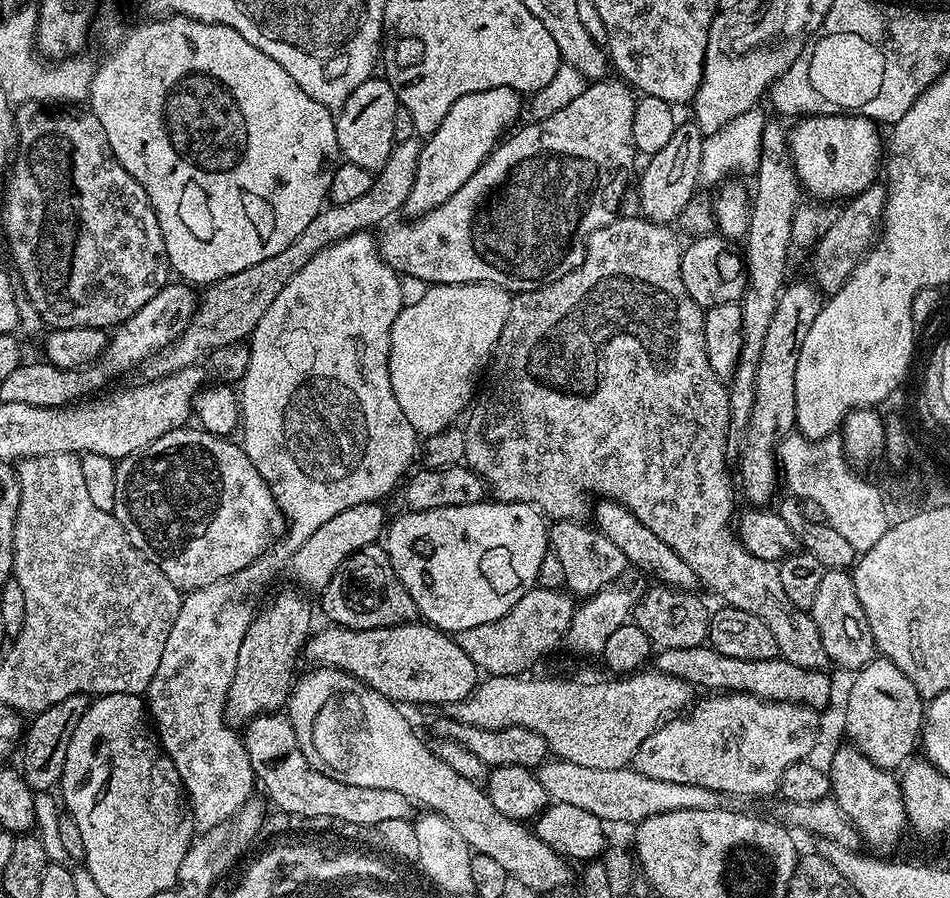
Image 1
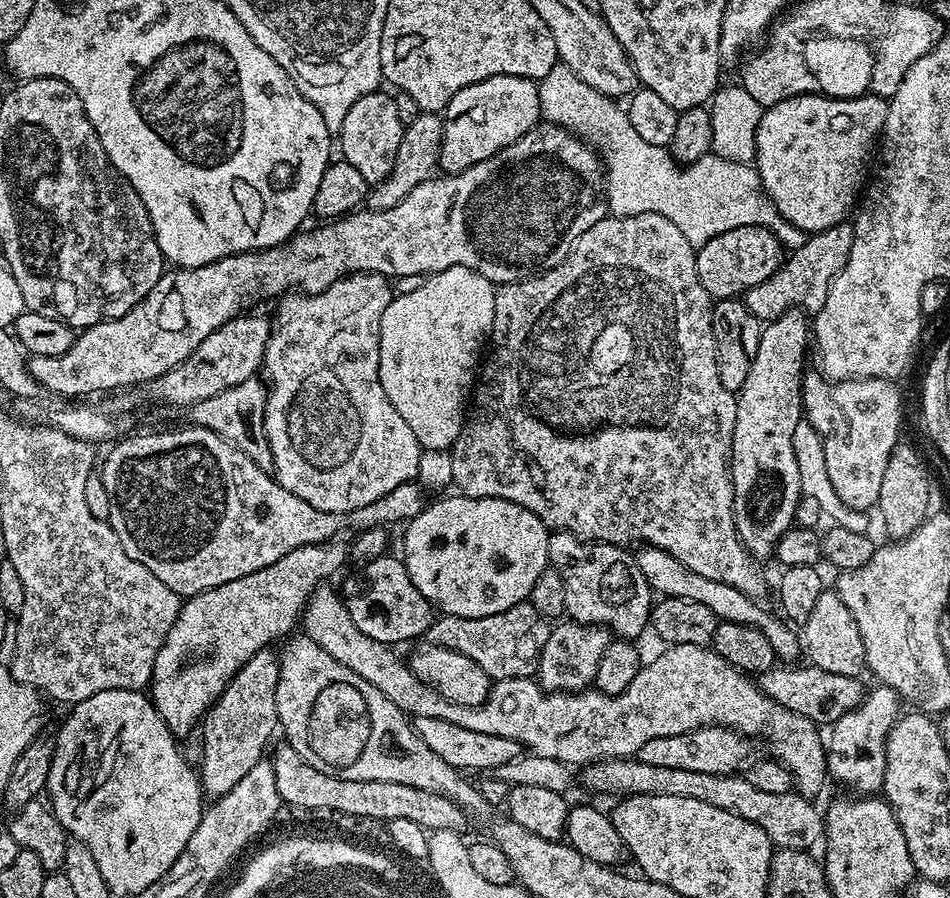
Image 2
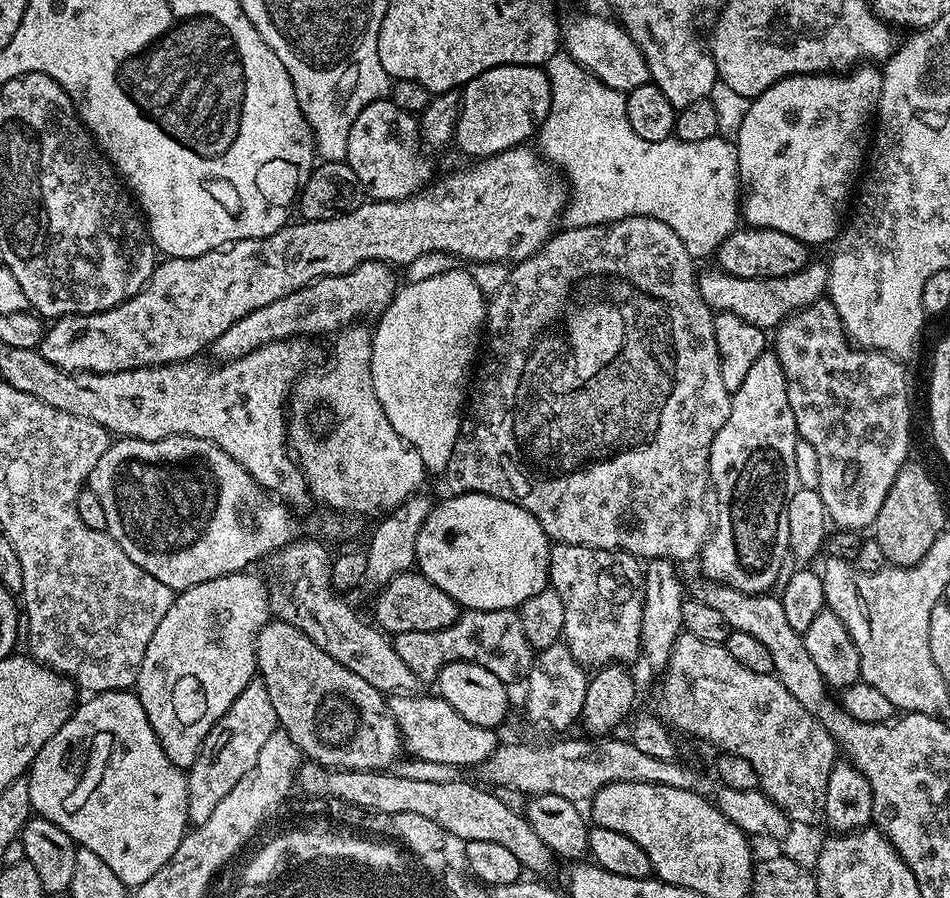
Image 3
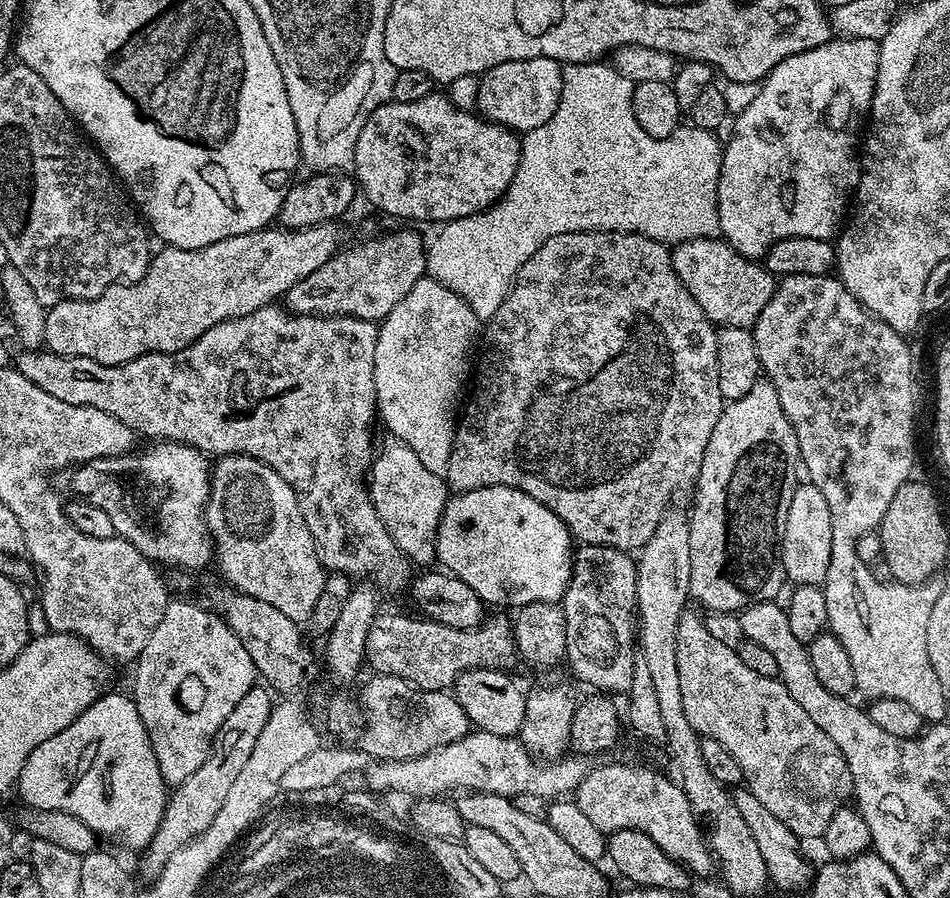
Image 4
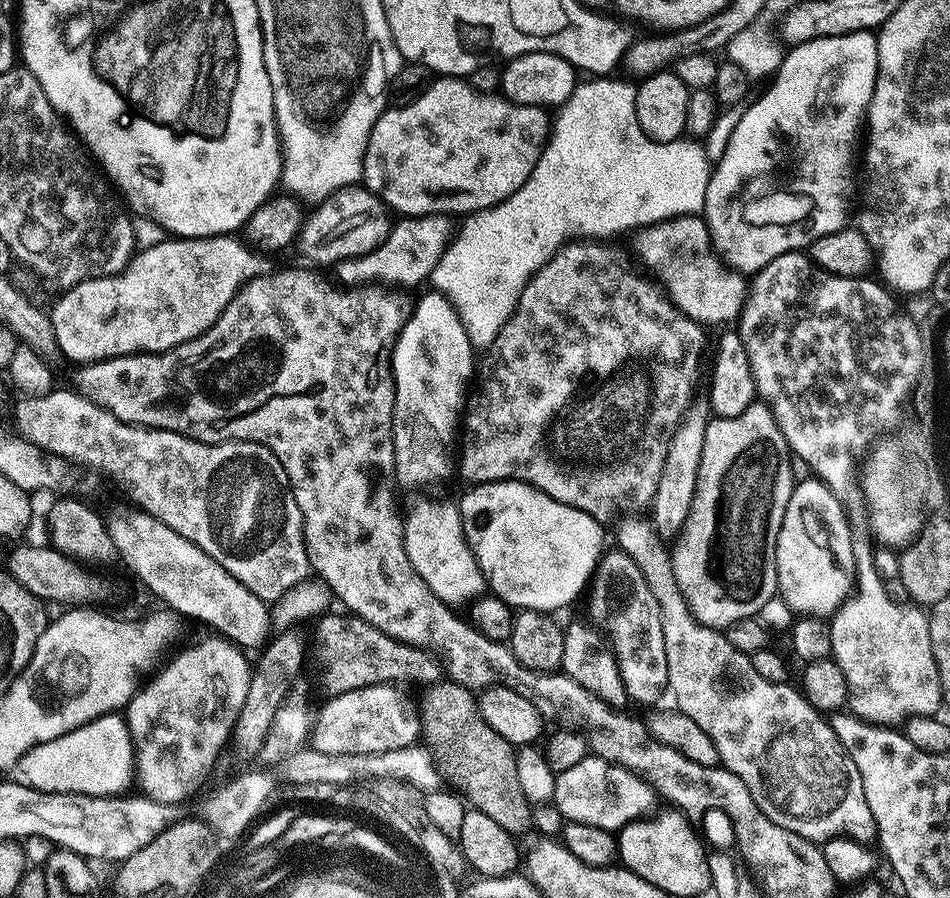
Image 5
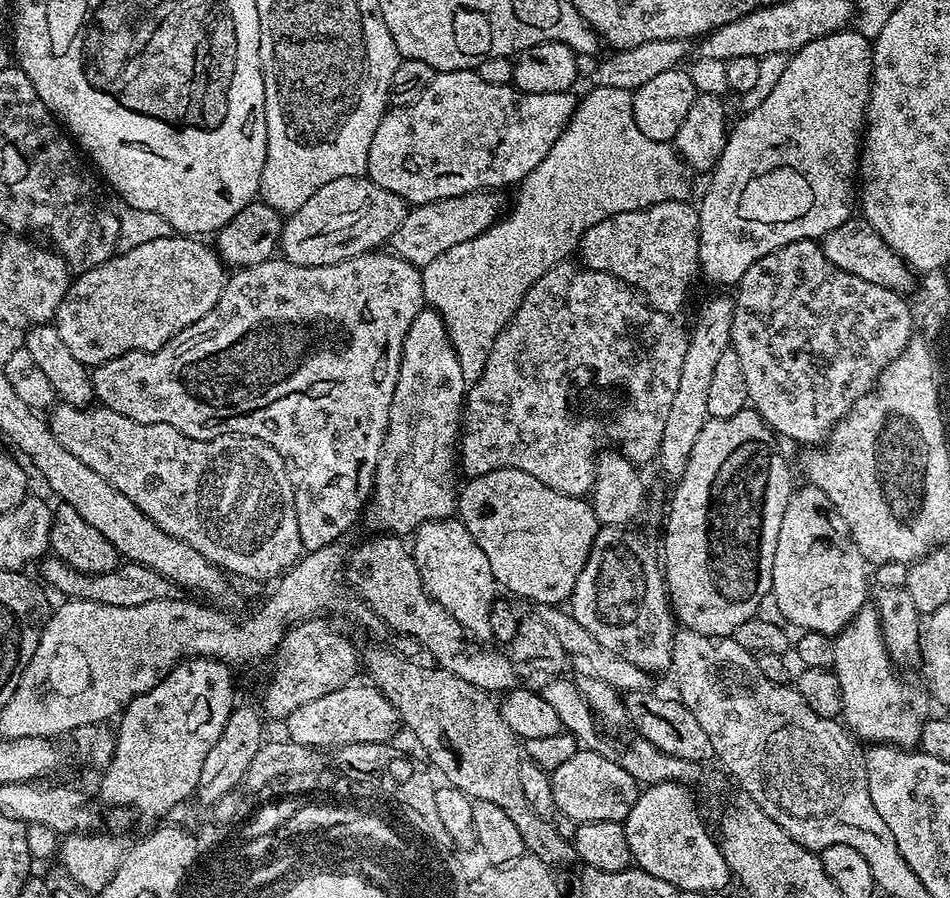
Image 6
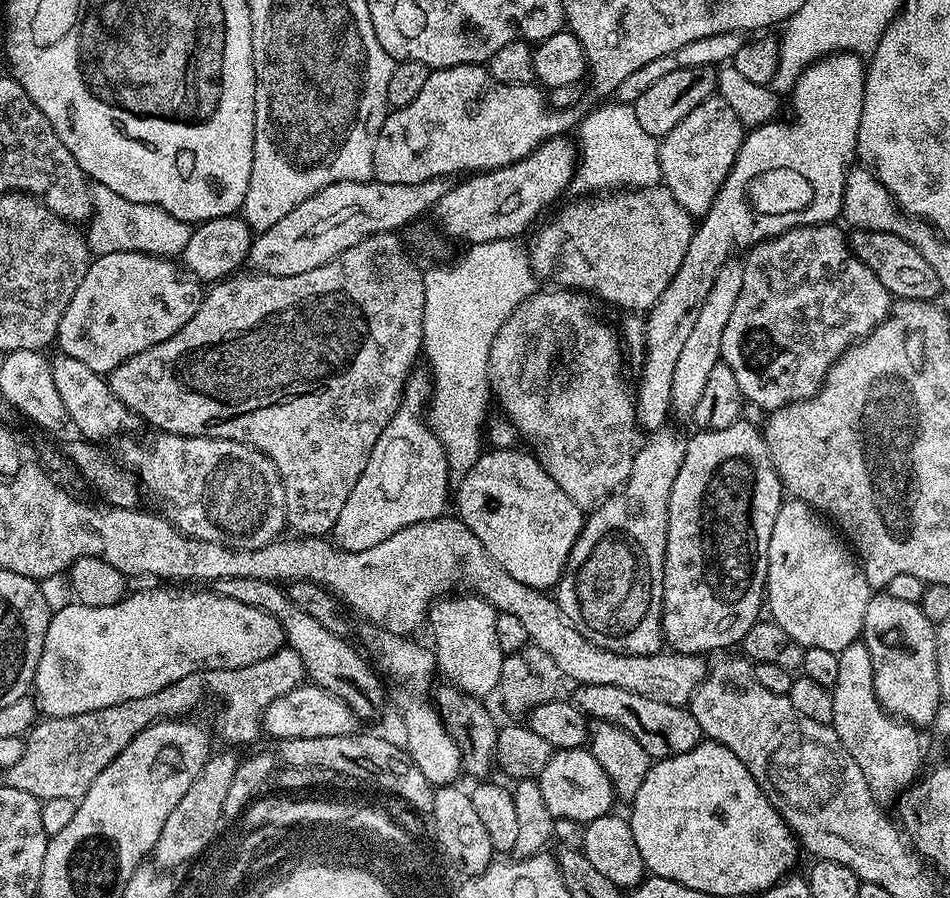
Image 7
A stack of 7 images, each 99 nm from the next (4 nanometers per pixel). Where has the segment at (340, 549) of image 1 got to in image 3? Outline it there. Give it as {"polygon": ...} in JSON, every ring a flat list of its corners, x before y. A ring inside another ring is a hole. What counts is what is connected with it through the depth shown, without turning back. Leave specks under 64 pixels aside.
{"polygon":[[245,570,222,574,222,578,210,578,210,582,198,582,198,586,177,591,173,604,163,615,146,647,134,691,142,702,142,710,146,710,146,718,150,718,150,726,154,726,158,742,162,742,162,750,166,750,166,758,179,768,187,770,192,767,206,734,210,734,218,718,228,713,234,698,238,698,257,675,256,635,270,619,270,605,265,577,263,580,254,573]]}

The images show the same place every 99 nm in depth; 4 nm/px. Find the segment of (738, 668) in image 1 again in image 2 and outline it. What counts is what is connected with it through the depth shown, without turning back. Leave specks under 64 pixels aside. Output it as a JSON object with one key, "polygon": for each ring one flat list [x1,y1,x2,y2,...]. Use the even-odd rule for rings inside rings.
{"polygon":[[777,666,759,673,758,687,765,692,778,706,786,706,786,710,794,710,794,714,802,714,802,718,810,718,818,726,830,726,842,714,850,714,850,710,864,701,866,684,863,679,846,674,830,674,830,670,822,670,805,666]]}

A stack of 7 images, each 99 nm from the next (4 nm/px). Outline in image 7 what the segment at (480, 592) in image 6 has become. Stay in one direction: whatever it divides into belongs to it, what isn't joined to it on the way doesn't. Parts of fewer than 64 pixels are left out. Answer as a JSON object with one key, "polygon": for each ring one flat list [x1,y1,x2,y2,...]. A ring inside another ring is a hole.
{"polygon":[[464,594,468,596,449,595,447,598,441,598,432,607,428,609,426,617,427,623,432,623,432,636,436,639,434,651,436,653,436,666,439,675,447,683,461,688,466,694,488,698,488,695,495,693,500,687,500,675,502,674,502,662,505,653,498,646,498,637,494,634,494,622,496,621,497,610,490,606,488,600,484,600,475,594]]}

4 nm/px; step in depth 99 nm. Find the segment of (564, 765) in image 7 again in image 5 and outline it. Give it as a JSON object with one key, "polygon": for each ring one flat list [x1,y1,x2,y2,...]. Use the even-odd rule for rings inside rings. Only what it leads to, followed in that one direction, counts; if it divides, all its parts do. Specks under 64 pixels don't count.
{"polygon":[[595,754,582,758,582,762,570,766,570,770,562,770,556,778,554,803,561,811,563,819,565,821,586,822,586,826,598,826,610,833,615,833,635,820,645,819,651,813,648,811,655,806,656,800,658,801,658,794,640,776,635,776,622,766,606,762]]}

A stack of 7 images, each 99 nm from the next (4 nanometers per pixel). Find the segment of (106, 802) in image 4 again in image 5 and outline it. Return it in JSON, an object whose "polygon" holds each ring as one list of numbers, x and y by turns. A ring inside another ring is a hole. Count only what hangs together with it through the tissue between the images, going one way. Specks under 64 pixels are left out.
{"polygon":[[109,714,94,718,86,726,78,726,78,730,70,730,70,734,62,734,62,738,54,738,26,750,26,754,22,754,22,758,18,758,18,762,10,769,10,776,15,783,39,792,119,797,129,791,128,787,133,787,135,770,136,748,132,745,128,721,123,715]]}

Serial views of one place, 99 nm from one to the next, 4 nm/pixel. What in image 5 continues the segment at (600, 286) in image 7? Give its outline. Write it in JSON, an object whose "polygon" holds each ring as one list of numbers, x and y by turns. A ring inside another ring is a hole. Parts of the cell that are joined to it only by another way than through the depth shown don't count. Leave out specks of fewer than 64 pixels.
{"polygon":[[699,215,694,216,675,216,672,220,663,220,658,224,652,224,649,228,641,228,635,233,636,250,640,254,641,260,644,262,643,267,663,286,668,296,676,303,678,310,682,310,682,314,689,316,692,321,701,326,709,326,708,324,724,324,720,326,728,326,731,322,739,321,740,311,744,308,744,303,748,300,748,291,750,289,749,281,746,279,745,273,737,271,735,268,729,266,717,253,712,246,712,235,708,232,708,223,704,221]]}

